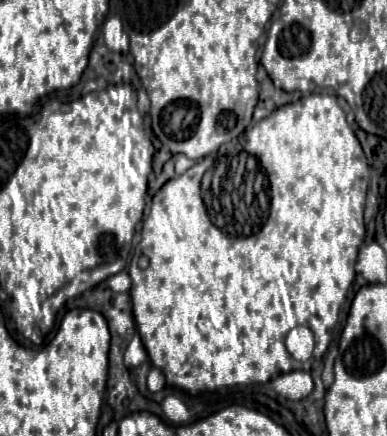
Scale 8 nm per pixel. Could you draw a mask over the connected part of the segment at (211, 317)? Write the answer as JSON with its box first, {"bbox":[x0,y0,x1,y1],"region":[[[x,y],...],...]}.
{"bbox":[130,94,370,394],"region":[[[312,94],[304,100],[276,108],[270,116],[262,118],[246,132],[246,144],[250,144],[252,156],[248,156],[248,150],[246,152],[242,150],[238,154],[224,154],[224,156],[220,156],[218,152],[212,152],[212,156],[206,156],[206,160],[196,162],[190,170],[184,172],[184,176],[176,176],[168,180],[154,194],[150,214],[144,218],[142,232],[140,232],[142,240],[138,244],[138,250],[142,256],[139,258],[138,266],[136,264],[130,266],[130,278],[132,278],[130,296],[134,304],[134,320],[136,320],[142,344],[150,356],[150,362],[164,372],[168,384],[178,386],[192,394],[200,390],[218,390],[224,386],[260,384],[260,382],[268,382],[270,378],[282,372],[294,370],[294,360],[288,354],[284,340],[286,340],[286,334],[300,324],[310,326],[310,330],[314,332],[314,340],[316,340],[314,358],[322,358],[322,354],[330,344],[332,328],[338,322],[340,304],[344,302],[346,292],[354,280],[358,246],[364,240],[364,202],[366,202],[366,188],[370,182],[370,168],[354,130],[346,122],[346,112],[340,108],[336,96]]]}

